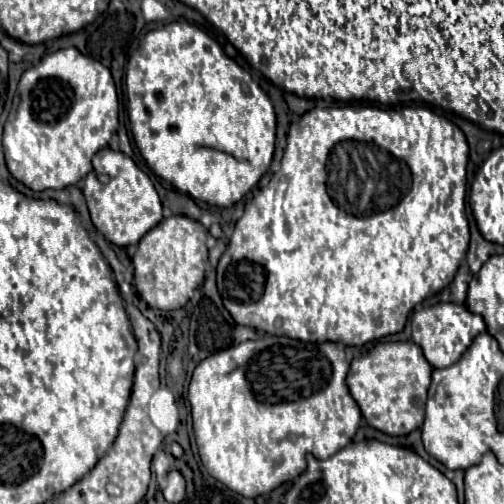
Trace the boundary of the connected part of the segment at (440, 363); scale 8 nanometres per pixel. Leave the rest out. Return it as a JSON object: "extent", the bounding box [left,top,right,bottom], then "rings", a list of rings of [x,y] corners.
{"extent":[412,303,486,367],"rings":[[[436,303],[432,307],[416,307],[412,313],[412,341],[422,347],[424,357],[432,367],[448,367],[456,363],[478,333],[486,331],[480,315],[468,311],[466,305]]]}

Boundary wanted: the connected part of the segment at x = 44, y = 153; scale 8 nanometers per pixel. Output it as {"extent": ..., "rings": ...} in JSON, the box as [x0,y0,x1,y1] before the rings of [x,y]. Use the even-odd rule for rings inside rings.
{"extent":[4,47,118,191],"rings":[[[76,47],[46,55],[38,65],[26,69],[18,83],[12,111],[4,125],[4,157],[14,179],[32,191],[66,189],[92,171],[92,155],[104,149],[118,129],[118,95],[112,73],[100,61],[82,55]]]}

